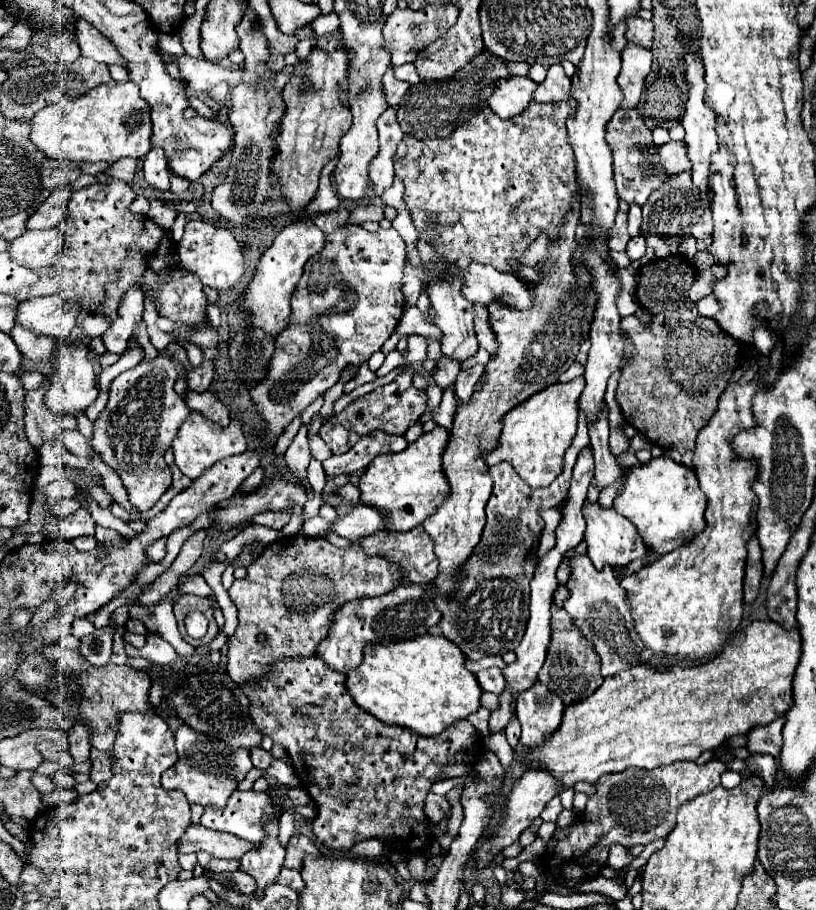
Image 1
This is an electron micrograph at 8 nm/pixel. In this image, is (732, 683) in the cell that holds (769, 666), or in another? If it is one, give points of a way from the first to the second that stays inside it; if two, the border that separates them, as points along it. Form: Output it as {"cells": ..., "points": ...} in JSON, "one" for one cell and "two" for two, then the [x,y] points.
{"cells":"one","points":[[751,678]]}

